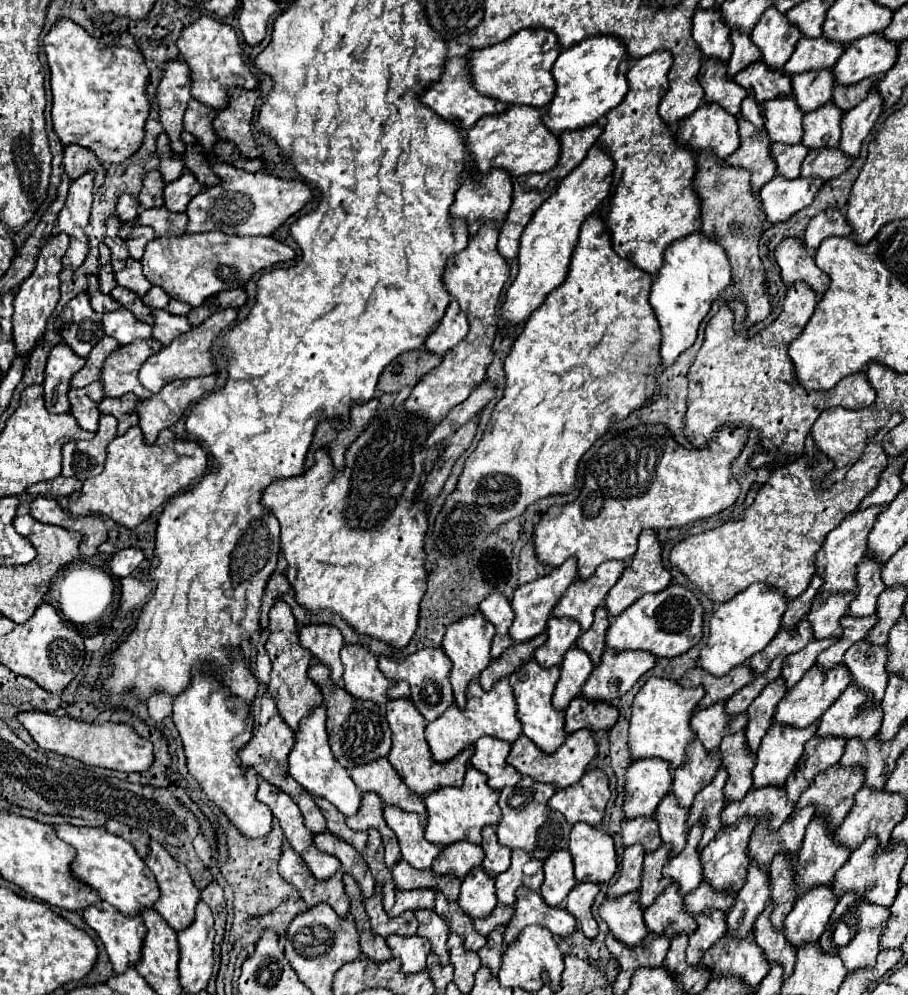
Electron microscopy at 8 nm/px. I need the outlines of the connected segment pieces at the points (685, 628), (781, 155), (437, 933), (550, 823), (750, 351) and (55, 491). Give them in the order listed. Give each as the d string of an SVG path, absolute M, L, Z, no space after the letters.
M668 585L656 595L644 595L614 619L606 633L606 645L614 651L648 651L654 657L672 659L692 649L702 637L702 605L692 591Z
M774 143L772 147L772 159L776 163L776 173L782 175L784 179L796 179L800 175L800 163L808 155L808 149L800 145L782 145Z
M416 911L418 919L418 937L424 937L430 941L432 951L440 957L440 963L446 965L450 963L446 939L448 939L448 925L446 919L438 917L434 911Z
M522 777L518 787L504 787L500 791L500 801L498 801L502 809L502 819L496 829L498 843L508 849L522 849L530 857L540 861L546 861L546 857L554 851L566 849L572 825L564 819L562 813L552 811L548 807L548 799L554 795L554 791L556 787L552 787L550 783L538 783L528 777Z
M794 283L788 289L782 313L758 335L746 339L732 329L732 311L724 305L708 321L700 351L688 371L688 409L684 415L686 439L696 448L702 447L718 427L756 429L764 437L764 455L752 455L748 469L768 467L782 469L804 453L804 439L812 423L828 407L866 409L874 403L876 393L866 375L848 375L830 391L804 391L794 379L792 361L788 357L790 343L804 331L816 307L816 293L806 283Z
M58 475L56 479L52 479L48 483L32 485L26 491L34 493L34 495L50 495L50 497L54 497L54 495L72 495L74 491L80 491L80 489L82 489L82 481L78 481L74 477Z

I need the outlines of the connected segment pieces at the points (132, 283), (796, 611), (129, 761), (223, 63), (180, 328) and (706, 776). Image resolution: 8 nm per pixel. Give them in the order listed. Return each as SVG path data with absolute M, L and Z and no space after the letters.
M128 257L128 259L126 259L126 267L116 273L116 281L118 281L118 285L132 289L132 291L138 293L140 297L142 297L142 295L150 289L150 285L152 285L152 283L144 277L140 261L136 261L136 259L132 259L132 257Z
M814 575L812 581L810 581L810 585L808 585L808 589L802 595L798 595L796 599L788 601L788 609L786 609L784 617L782 617L782 629L794 631L794 627L804 619L806 611L810 611L810 603L816 597L816 593L818 593L820 587L822 587L822 577Z
M42 711L18 713L18 721L26 727L26 731L42 749L78 759L86 765L130 773L130 771L146 771L154 761L152 743L136 735L136 731L124 723L94 725L94 723L76 721L70 717L56 717L52 713L42 713Z
M204 15L190 27L184 27L178 39L178 51L180 51L180 57L190 67L192 97L204 105L210 105L212 109L226 107L226 91L230 87L254 89L256 85L254 75L248 71L248 67L242 61L242 47L238 43L236 31L230 25L216 21L214 17Z
M152 311L152 317L154 317L152 337L158 339L162 345L168 345L172 339L176 339L178 335L182 335L182 333L192 329L186 317L170 315L166 311Z
M692 741L688 749L688 763L674 771L672 793L676 795L682 807L694 803L696 793L706 787L720 767L720 753L706 753L700 741Z

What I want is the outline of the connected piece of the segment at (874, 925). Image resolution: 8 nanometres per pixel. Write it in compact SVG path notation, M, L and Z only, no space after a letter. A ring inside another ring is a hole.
M848 893L848 895L844 895L844 897L838 901L836 909L832 911L830 923L828 923L826 931L824 931L824 935L820 937L818 947L822 947L822 951L826 951L826 953L838 955L838 957L842 959L844 967L848 969L848 973L854 973L854 971L866 969L866 967L874 967L876 955L880 953L878 937L880 937L880 933L882 933L882 929L884 929L884 923L886 923L886 919L888 919L888 915L890 915L890 911L888 911L886 907L870 905L870 903L862 901L862 899L858 899L854 893ZM840 923L848 925L848 929L850 929L850 941L848 941L844 947L838 947L838 945L834 943L834 931L836 931L836 927L838 927Z

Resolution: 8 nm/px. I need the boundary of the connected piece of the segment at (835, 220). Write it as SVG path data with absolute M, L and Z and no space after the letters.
M836 209L822 211L808 223L806 235L804 235L804 245L810 253L814 253L822 245L824 239L848 237L850 233L852 233L852 229L842 211L836 211Z

